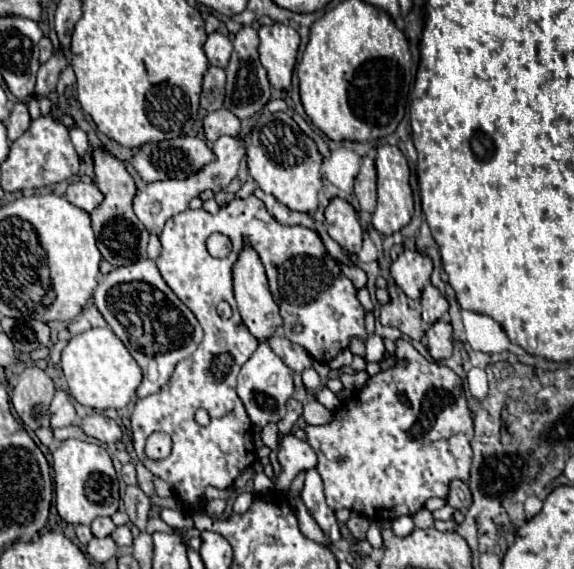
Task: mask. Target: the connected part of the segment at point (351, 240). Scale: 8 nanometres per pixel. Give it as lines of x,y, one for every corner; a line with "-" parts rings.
333,197
325,209
325,225
331,235
349,255
359,253
363,231
355,209
341,197

